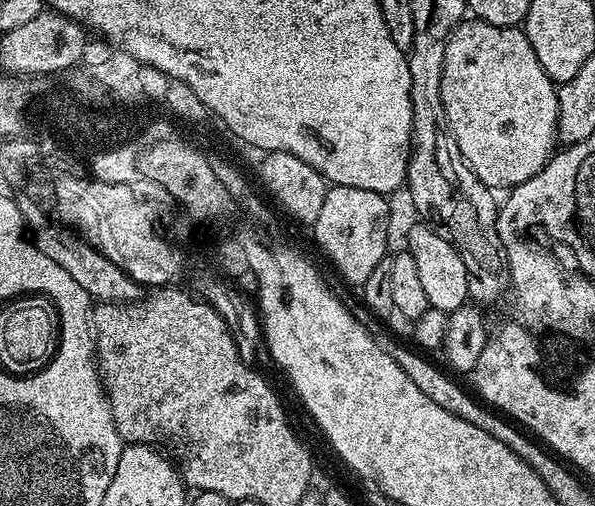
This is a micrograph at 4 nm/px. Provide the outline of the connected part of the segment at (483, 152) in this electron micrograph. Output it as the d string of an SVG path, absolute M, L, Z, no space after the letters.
M476 17L466 18L449 34L443 57L441 88L443 89L443 109L447 113L451 133L459 145L459 153L463 153L466 165L473 170L475 177L479 177L479 181L483 181L483 185L487 185L490 189L498 189L497 187L512 189L518 187L523 181L535 177L535 173L544 169L555 151L557 114L559 113L558 84L554 83L551 77L547 77L547 73L543 73L543 65L539 65L539 57L535 57L535 49L531 49L531 41L527 41L521 27L496 27L490 23L484 23L482 19Z

